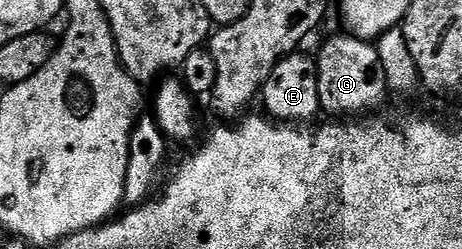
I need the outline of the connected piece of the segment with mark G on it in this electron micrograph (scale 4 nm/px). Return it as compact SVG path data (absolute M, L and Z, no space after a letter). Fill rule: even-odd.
M349 33L334 35L316 54L320 108L330 117L358 117L362 110L374 113L388 97L384 66L373 42Z

